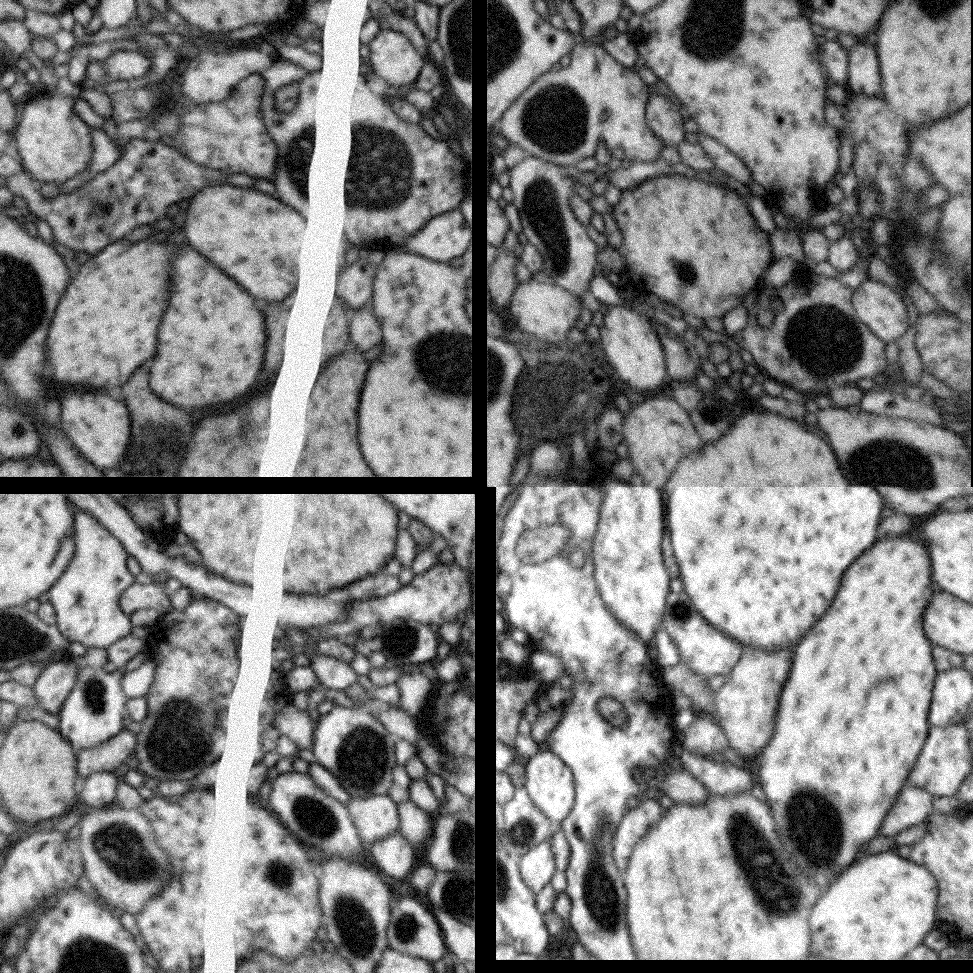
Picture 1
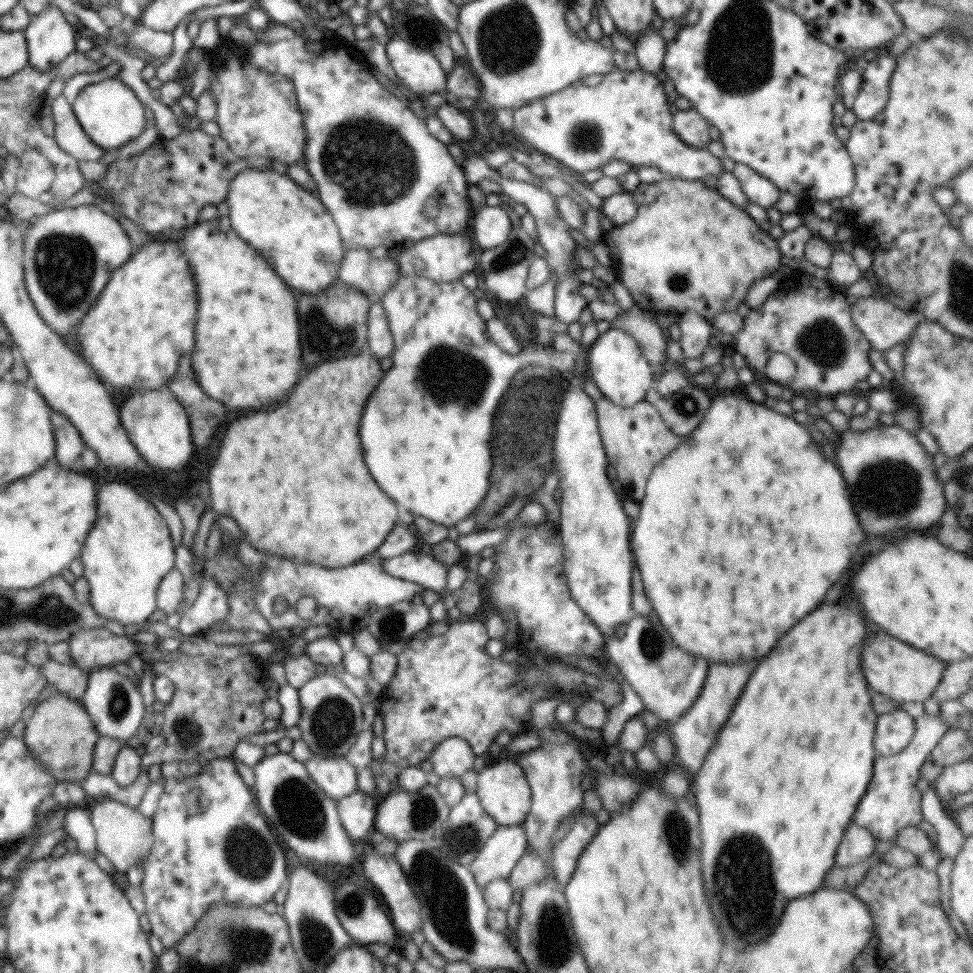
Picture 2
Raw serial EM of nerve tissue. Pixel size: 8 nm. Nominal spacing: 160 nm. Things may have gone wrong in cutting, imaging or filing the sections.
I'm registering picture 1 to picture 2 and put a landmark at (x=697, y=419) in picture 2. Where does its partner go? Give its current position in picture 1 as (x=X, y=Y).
(x=714, y=413)

